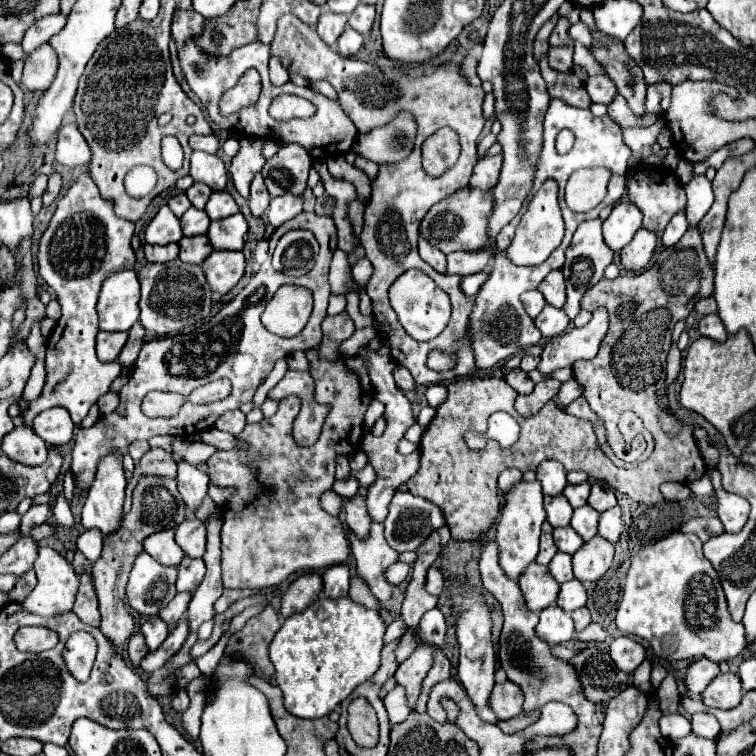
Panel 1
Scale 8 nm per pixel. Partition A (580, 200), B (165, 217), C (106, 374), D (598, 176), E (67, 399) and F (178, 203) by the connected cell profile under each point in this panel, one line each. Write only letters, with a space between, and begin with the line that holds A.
A D
B
C E
F

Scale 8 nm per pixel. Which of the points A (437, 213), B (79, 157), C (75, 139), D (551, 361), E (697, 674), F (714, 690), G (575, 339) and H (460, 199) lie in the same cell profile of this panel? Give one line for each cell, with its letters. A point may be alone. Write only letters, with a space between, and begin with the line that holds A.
A H
B C
D G
E
F

